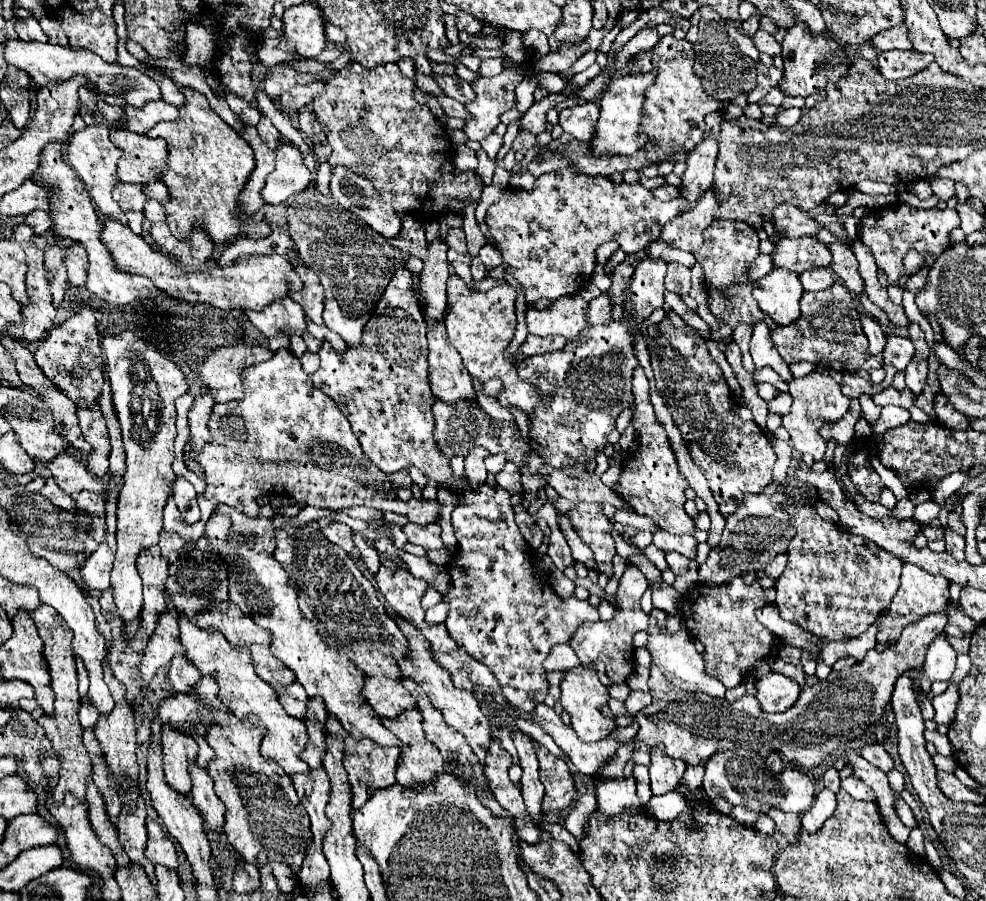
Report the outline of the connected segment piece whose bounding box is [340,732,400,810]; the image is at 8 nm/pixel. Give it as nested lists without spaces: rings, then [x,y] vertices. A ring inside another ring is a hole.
[[[340,732],[344,736],[344,768],[348,772],[348,782],[352,786],[352,808],[358,810],[368,798],[370,798],[370,792],[378,790],[378,788],[388,788],[396,782],[394,778],[394,772],[396,772],[396,766],[398,766],[398,756],[400,756],[400,750],[398,748],[384,748],[384,746],[378,746],[374,744],[372,740],[352,740],[350,734],[346,732]]]

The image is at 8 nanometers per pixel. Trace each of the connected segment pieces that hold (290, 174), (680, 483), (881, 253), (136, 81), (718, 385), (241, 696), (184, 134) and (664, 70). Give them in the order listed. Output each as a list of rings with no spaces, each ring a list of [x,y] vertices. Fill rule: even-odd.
[[[282,144],[276,148],[276,166],[268,174],[260,196],[266,204],[282,204],[296,192],[308,188],[310,182],[312,174],[304,166],[302,152],[292,144]]]
[[[640,366],[634,368],[634,378],[632,378],[632,392],[636,398],[636,414],[634,414],[634,428],[638,434],[638,444],[640,448],[636,452],[632,452],[624,464],[622,464],[622,474],[620,480],[616,484],[616,494],[628,504],[632,506],[638,514],[654,518],[654,522],[670,532],[670,534],[694,534],[696,524],[694,520],[684,512],[684,488],[686,488],[686,480],[684,476],[678,472],[676,466],[676,456],[670,448],[668,436],[664,432],[664,428],[658,424],[654,410],[652,410],[652,402],[650,402],[650,384],[648,378],[644,374],[644,370]]]
[[[898,204],[894,208],[880,208],[874,210],[870,216],[868,230],[862,230],[862,242],[872,250],[876,264],[886,272],[890,284],[898,284],[898,280],[906,274],[904,270],[904,256],[908,250],[916,250],[922,256],[940,256],[946,248],[950,248],[950,234],[960,226],[960,216],[954,208],[930,208],[918,210],[910,204]]]
[[[6,40],[6,48],[4,48],[4,60],[20,70],[24,70],[34,84],[48,86],[54,80],[68,80],[70,76],[82,74],[88,78],[88,82],[92,86],[98,88],[98,92],[104,94],[118,94],[122,96],[128,104],[140,108],[144,102],[148,102],[150,98],[160,98],[158,86],[154,82],[150,82],[150,78],[136,70],[136,68],[126,68],[120,64],[108,64],[104,62],[100,56],[96,56],[94,52],[88,50],[72,50],[72,48],[64,48],[64,46],[54,46],[54,44],[40,44],[40,42],[22,42],[22,40]]]
[[[666,312],[664,320],[656,326],[658,326],[658,336],[652,338],[650,342],[650,362],[656,378],[656,388],[662,394],[668,410],[672,412],[674,422],[680,428],[684,440],[688,442],[688,450],[694,464],[708,478],[720,514],[728,516],[736,512],[736,506],[746,494],[760,494],[772,482],[772,466],[776,462],[776,454],[766,434],[760,430],[760,426],[756,422],[742,422],[740,416],[736,414],[736,400],[732,398],[732,392],[722,376],[722,370],[710,356],[706,342],[696,334],[696,330],[690,328],[676,312]]]
[[[184,614],[180,616],[178,626],[180,626],[180,644],[186,648],[186,658],[200,670],[202,676],[210,676],[216,680],[216,684],[220,688],[218,698],[224,702],[224,706],[236,718],[254,714],[266,724],[268,732],[262,740],[262,756],[276,760],[284,768],[286,774],[308,772],[308,764],[304,764],[298,758],[298,754],[304,750],[304,746],[308,742],[304,722],[286,714],[286,710],[278,702],[274,688],[268,682],[264,682],[262,678],[258,678],[258,674],[254,672],[254,668],[250,664],[250,654],[244,648],[232,648],[216,628],[210,628],[210,630],[198,628],[188,618],[184,618]]]
[[[194,88],[180,90],[186,94],[184,106],[178,108],[180,116],[174,122],[156,124],[146,132],[150,138],[164,138],[168,144],[166,170],[158,176],[170,194],[170,200],[162,204],[166,222],[170,232],[180,240],[186,240],[190,228],[200,224],[216,244],[224,244],[228,238],[240,234],[242,222],[234,218],[238,214],[236,196],[242,192],[254,168],[254,154],[248,142],[210,108],[204,94]]]
[[[672,34],[662,36],[652,50],[636,54],[628,64],[628,74],[640,72],[654,72],[656,80],[654,86],[648,88],[644,100],[644,124],[640,126],[642,132],[648,136],[648,144],[644,144],[648,160],[662,162],[664,156],[672,152],[686,152],[690,154],[692,148],[702,140],[704,134],[704,116],[710,112],[720,112],[728,106],[728,102],[720,102],[710,98],[702,90],[700,78],[694,74],[694,50],[692,44],[684,38],[678,40]]]

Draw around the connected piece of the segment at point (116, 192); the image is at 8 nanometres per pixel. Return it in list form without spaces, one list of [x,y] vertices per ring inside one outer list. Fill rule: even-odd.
[[[118,184],[112,190],[112,196],[114,196],[114,200],[120,204],[120,208],[124,212],[128,212],[128,210],[142,212],[144,202],[146,202],[146,196],[144,196],[140,184]]]

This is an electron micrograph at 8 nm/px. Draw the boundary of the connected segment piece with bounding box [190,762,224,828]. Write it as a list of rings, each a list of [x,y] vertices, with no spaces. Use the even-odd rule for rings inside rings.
[[[196,762],[190,768],[192,776],[192,796],[194,804],[200,808],[202,816],[208,820],[212,828],[222,828],[224,826],[224,804],[218,800],[212,788],[212,778],[208,772]]]

